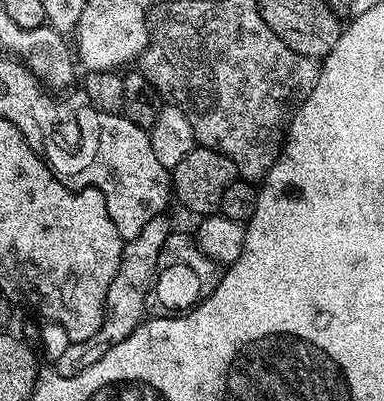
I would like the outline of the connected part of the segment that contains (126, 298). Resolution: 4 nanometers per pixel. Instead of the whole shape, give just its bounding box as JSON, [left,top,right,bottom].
[54,215,170,377]

